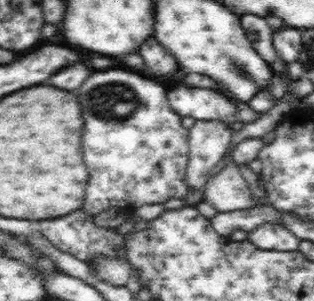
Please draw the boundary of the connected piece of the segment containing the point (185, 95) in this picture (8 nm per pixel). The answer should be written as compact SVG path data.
M179 86L169 90L167 96L171 108L181 117L190 116L196 121L229 117L231 124L238 121L235 103L215 89Z

